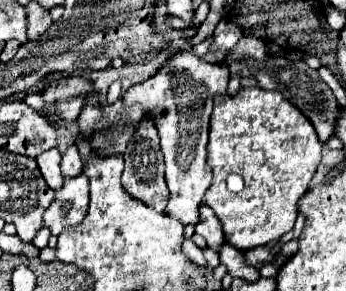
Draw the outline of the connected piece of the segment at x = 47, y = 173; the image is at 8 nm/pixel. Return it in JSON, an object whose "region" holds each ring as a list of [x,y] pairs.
{"region":[[[52,148],[50,152],[46,152],[46,154],[42,154],[42,156],[36,158],[44,180],[46,180],[48,186],[54,188],[54,190],[62,188],[62,182],[64,182],[62,172],[60,172],[60,158],[62,158],[62,156],[60,156],[58,148]]]}

